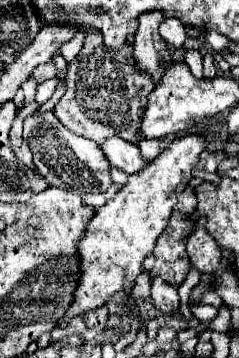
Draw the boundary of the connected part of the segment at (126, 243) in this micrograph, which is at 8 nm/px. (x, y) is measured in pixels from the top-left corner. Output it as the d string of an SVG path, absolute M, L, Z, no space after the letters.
M193 134L175 138L149 164L149 168L139 174L131 174L129 182L95 212L77 248L77 254L81 256L81 280L77 284L77 292L73 292L73 304L69 306L69 312L61 318L61 324L65 324L65 320L71 320L77 314L107 304L117 292L129 292L135 286L135 278L143 268L143 260L153 252L159 234L169 222L179 194L193 178L191 170L197 166L201 152L201 136Z

